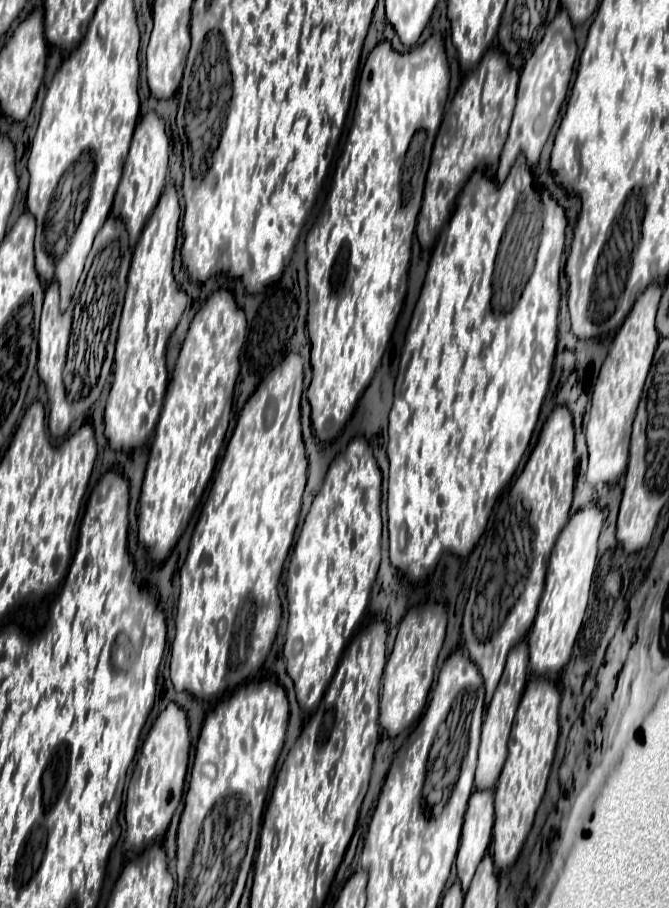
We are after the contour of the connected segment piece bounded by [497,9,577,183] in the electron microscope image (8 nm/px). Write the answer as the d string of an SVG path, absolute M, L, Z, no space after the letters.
M559 9L557 17L547 25L541 43L533 49L533 55L525 61L525 65L521 69L521 79L519 79L519 89L517 89L517 105L515 105L513 121L511 121L509 135L507 135L507 141L503 145L499 169L497 169L497 181L499 183L505 181L505 177L507 177L519 151L525 153L529 165L535 165L539 161L539 153L541 153L541 149L549 137L551 127L555 125L561 103L567 95L575 57L577 57L577 45L573 39L571 21L569 21L567 11Z

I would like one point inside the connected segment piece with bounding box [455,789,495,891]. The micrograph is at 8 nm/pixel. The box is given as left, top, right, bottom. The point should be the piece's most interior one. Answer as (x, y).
(478, 823)

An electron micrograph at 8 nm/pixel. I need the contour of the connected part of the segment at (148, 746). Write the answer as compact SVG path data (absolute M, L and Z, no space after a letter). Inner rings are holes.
M169 703L159 717L155 719L151 731L147 733L137 765L133 769L129 789L127 789L127 803L125 803L125 821L127 821L127 845L133 851L145 849L149 843L161 843L173 811L177 809L183 793L183 781L187 773L189 761L189 729L187 729L187 715L185 711Z

